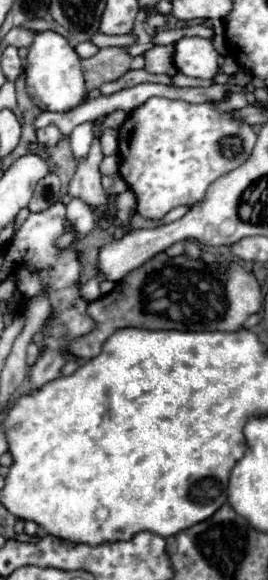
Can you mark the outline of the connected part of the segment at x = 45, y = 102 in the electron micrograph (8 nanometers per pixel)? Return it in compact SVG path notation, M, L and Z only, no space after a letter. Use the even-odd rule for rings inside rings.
M54 31L36 33L36 39L26 57L24 75L26 75L26 93L32 99L32 103L42 111L68 113L86 99L86 85L80 69L80 57L76 55L74 47Z

